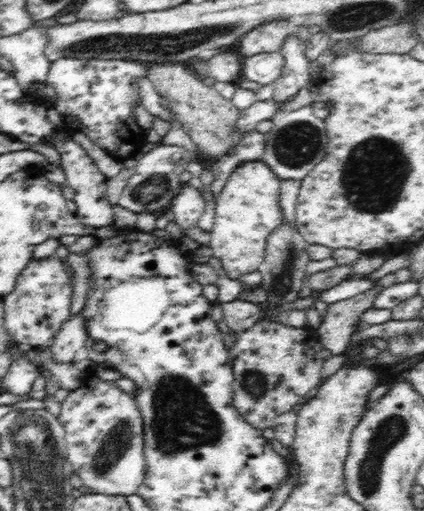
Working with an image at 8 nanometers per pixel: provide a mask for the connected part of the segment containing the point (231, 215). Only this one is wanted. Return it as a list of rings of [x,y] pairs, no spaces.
[[[262,160],[238,164],[230,174],[216,200],[216,217],[209,234],[213,257],[222,262],[225,276],[238,280],[242,275],[259,270],[266,253],[267,237],[284,223],[280,206],[282,181]]]

